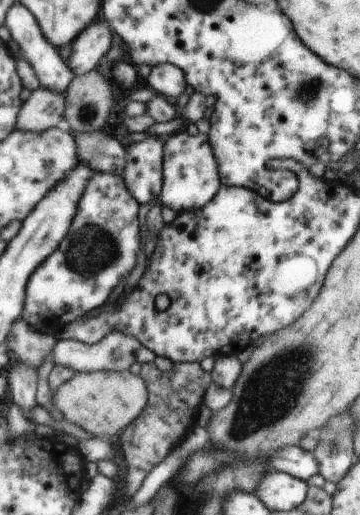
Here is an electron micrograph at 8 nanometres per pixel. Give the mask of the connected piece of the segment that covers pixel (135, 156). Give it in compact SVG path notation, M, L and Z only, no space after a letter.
M150 136L125 148L126 163L120 176L139 204L158 199L162 191L161 165L166 141L157 138Z

